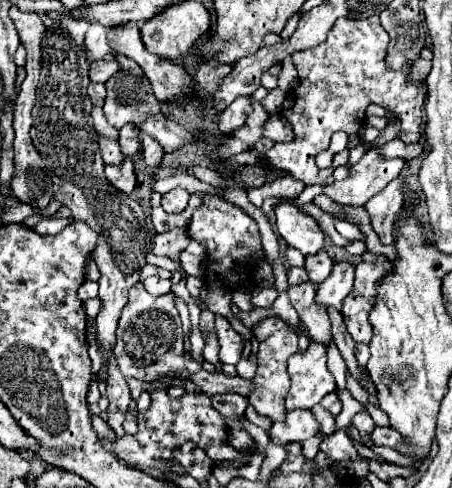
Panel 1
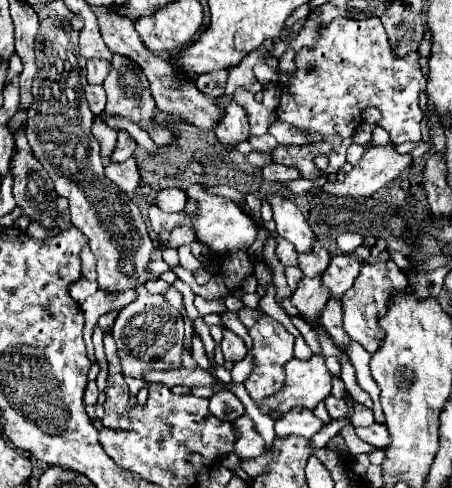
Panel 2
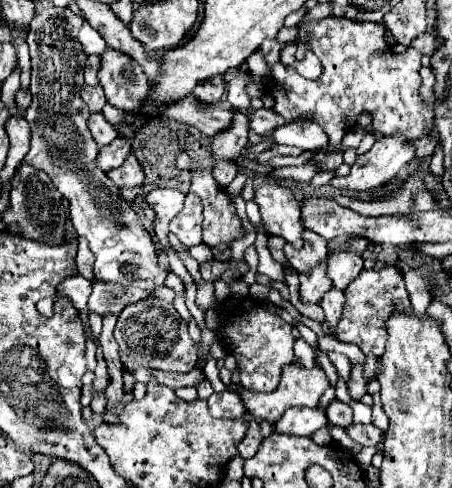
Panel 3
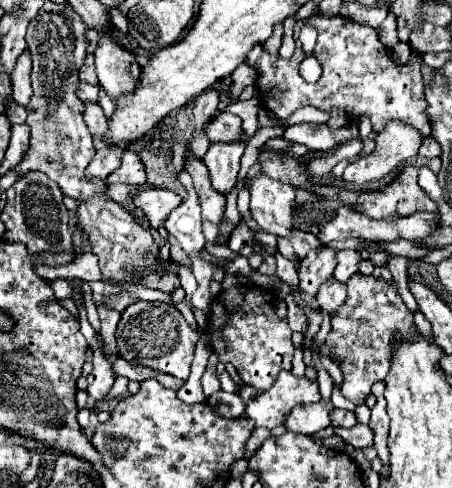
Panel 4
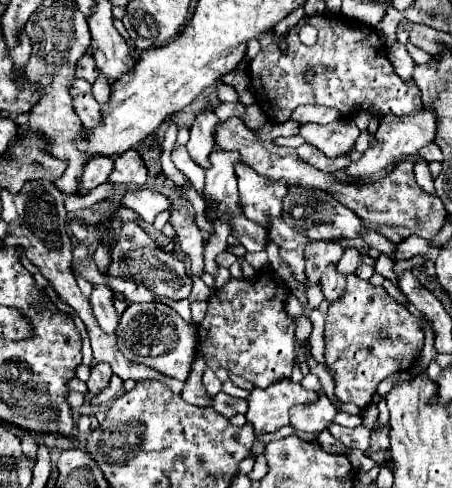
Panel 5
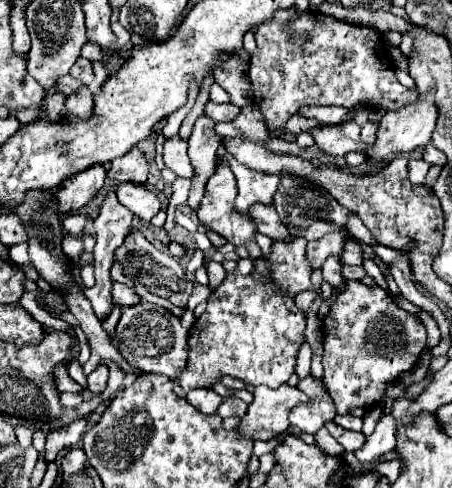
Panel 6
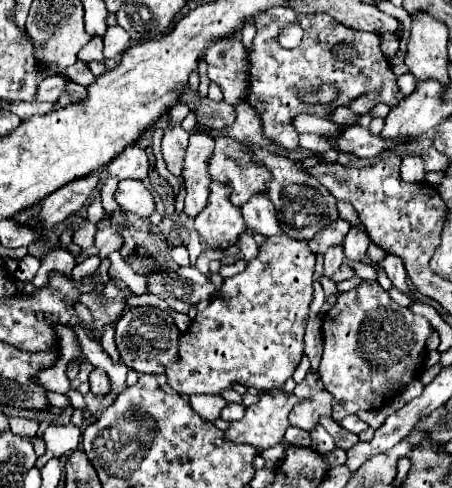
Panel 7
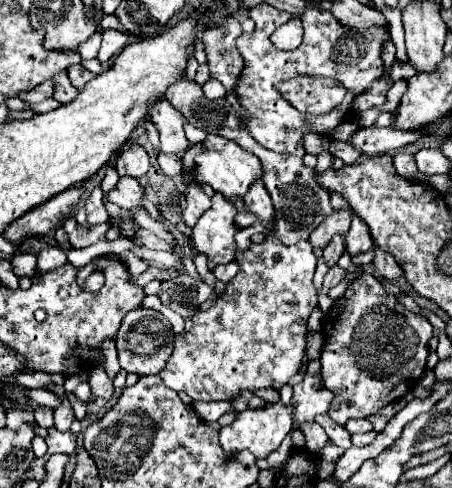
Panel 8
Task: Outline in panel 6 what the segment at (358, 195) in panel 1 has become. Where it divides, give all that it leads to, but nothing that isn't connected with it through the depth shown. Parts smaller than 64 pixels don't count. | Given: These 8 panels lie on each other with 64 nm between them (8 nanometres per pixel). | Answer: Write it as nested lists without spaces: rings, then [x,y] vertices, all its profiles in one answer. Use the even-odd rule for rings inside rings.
[[[420,94],[420,100],[416,104],[410,104],[408,108],[402,108],[400,112],[386,112],[378,124],[378,132],[376,132],[376,144],[368,148],[366,152],[366,164],[378,164],[384,160],[392,160],[398,154],[404,152],[412,152],[420,146],[426,146],[432,142],[432,132],[436,126],[436,106],[432,96],[428,94]]]

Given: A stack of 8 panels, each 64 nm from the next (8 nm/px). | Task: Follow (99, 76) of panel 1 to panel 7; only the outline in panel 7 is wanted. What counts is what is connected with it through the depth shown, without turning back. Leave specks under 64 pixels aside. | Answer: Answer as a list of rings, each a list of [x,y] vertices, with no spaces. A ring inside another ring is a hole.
[[[78,60],[78,62],[72,64],[70,68],[66,68],[64,74],[66,74],[72,82],[82,84],[82,86],[90,86],[90,84],[94,82],[94,76],[92,76],[92,72],[90,72],[90,68],[88,68],[88,64],[86,64],[84,60]]]

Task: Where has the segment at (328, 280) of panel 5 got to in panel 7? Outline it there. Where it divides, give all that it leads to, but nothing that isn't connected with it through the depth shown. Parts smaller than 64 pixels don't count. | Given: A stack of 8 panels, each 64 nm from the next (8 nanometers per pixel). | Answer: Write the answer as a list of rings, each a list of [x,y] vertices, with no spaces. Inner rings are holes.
[[[336,246],[336,248],[330,248],[326,254],[324,254],[324,276],[332,276],[340,264],[344,262],[344,252],[342,252],[342,246]]]

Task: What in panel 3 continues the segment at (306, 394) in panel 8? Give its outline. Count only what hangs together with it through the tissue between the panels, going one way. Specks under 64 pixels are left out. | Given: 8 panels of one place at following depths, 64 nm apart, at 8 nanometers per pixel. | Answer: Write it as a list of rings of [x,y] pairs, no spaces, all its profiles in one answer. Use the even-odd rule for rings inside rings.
[[[290,408],[274,424],[274,430],[278,434],[312,436],[318,428],[322,428],[326,424],[328,424],[328,418],[326,418],[324,410],[318,410],[318,408]]]

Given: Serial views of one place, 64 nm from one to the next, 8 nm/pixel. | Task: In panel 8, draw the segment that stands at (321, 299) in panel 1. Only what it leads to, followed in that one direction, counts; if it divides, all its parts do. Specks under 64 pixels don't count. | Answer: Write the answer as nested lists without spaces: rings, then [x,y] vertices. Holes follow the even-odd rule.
[[[354,216],[350,232],[346,236],[346,252],[350,256],[356,256],[356,254],[362,254],[362,252],[370,250],[372,246],[374,246],[374,242],[372,242],[368,226],[358,216]]]

